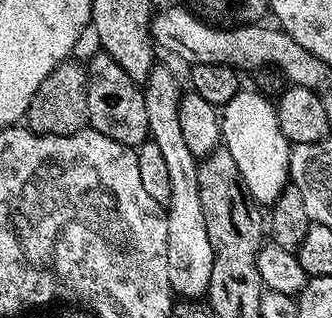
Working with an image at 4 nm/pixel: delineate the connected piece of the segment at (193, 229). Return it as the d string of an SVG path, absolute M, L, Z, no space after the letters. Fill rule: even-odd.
M162 64L155 65L144 83L142 95L148 108L148 124L150 138L160 144L160 152L164 155L168 167L168 176L172 176L172 192L165 207L166 223L168 224L168 284L175 295L182 300L202 300L206 298L206 289L212 280L212 240L208 240L208 228L204 225L204 208L200 204L200 180L198 179L198 163L196 156L192 156L188 143L180 129L180 100L184 93L184 86L178 83L178 78Z

